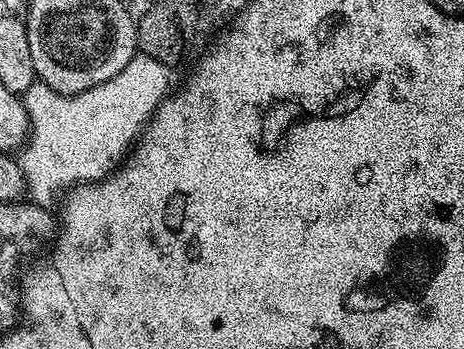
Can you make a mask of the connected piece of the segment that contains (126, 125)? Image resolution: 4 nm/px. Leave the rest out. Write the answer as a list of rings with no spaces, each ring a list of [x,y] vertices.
[[[136,52],[135,58],[128,63],[125,71],[113,75],[113,79],[89,91],[65,95],[42,83],[31,85],[21,97],[29,115],[31,132],[27,144],[17,157],[23,177],[27,180],[26,192],[29,197],[31,193],[30,200],[34,204],[47,207],[52,204],[51,197],[58,198],[66,194],[68,189],[85,185],[89,181],[101,181],[110,173],[114,173],[142,137],[144,129],[151,124],[151,116],[159,110],[160,103],[172,92],[171,73],[172,70],[157,63],[157,59]]]

